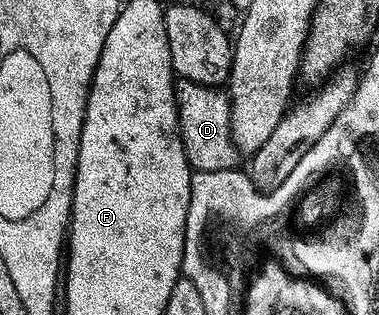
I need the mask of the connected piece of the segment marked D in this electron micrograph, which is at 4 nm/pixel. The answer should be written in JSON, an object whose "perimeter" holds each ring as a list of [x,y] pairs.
{"perimeter":[[[182,81],[177,92],[177,129],[190,167],[202,175],[220,175],[238,165],[239,151],[231,132],[231,107],[224,89]]]}

